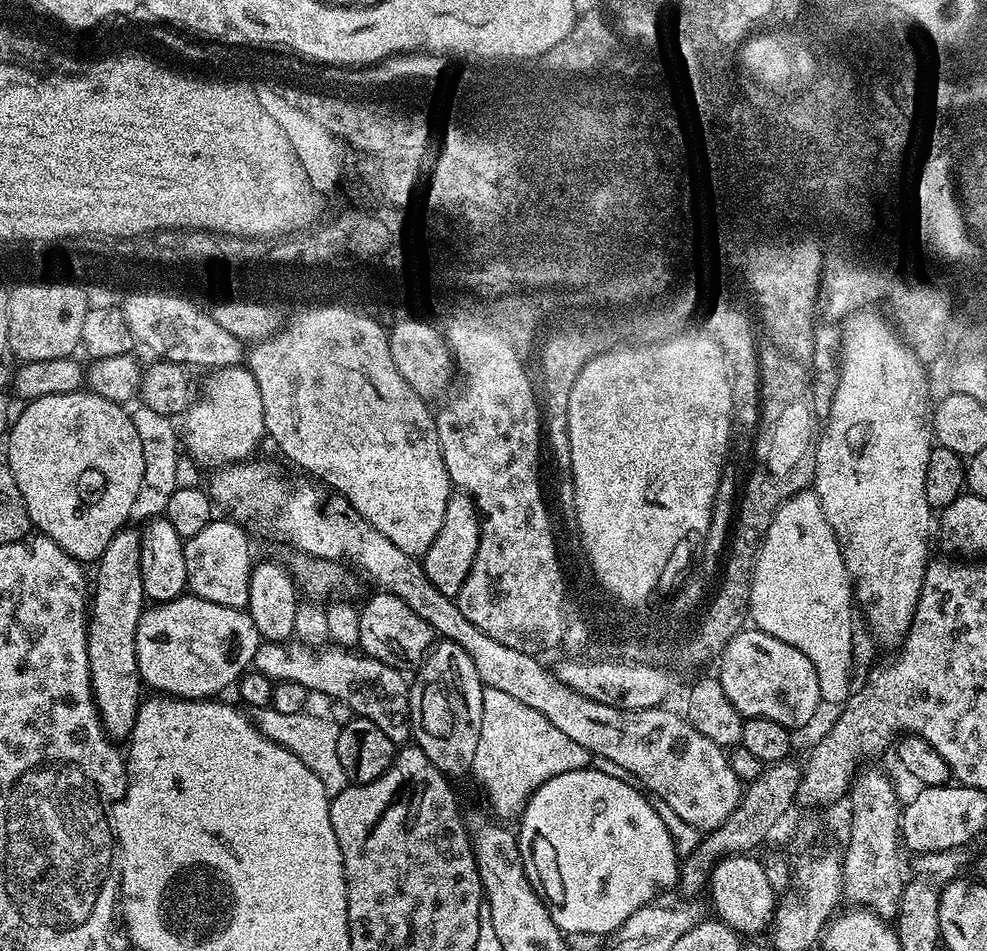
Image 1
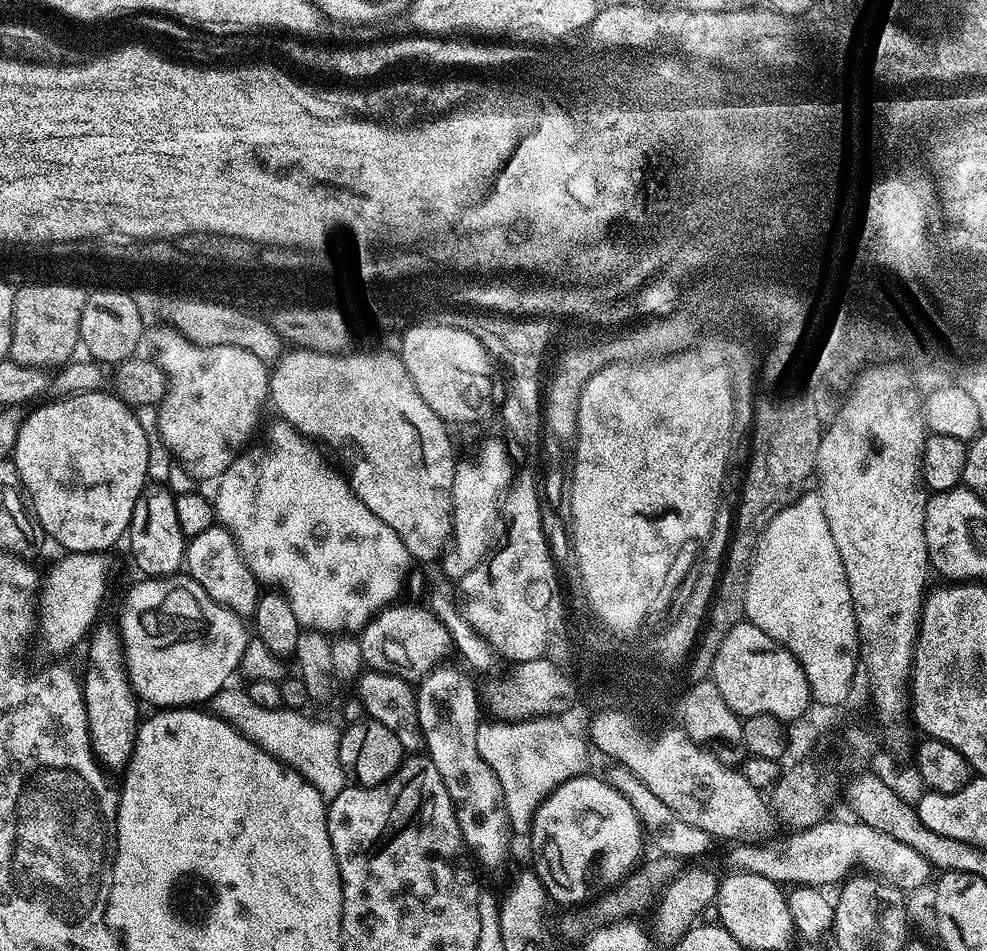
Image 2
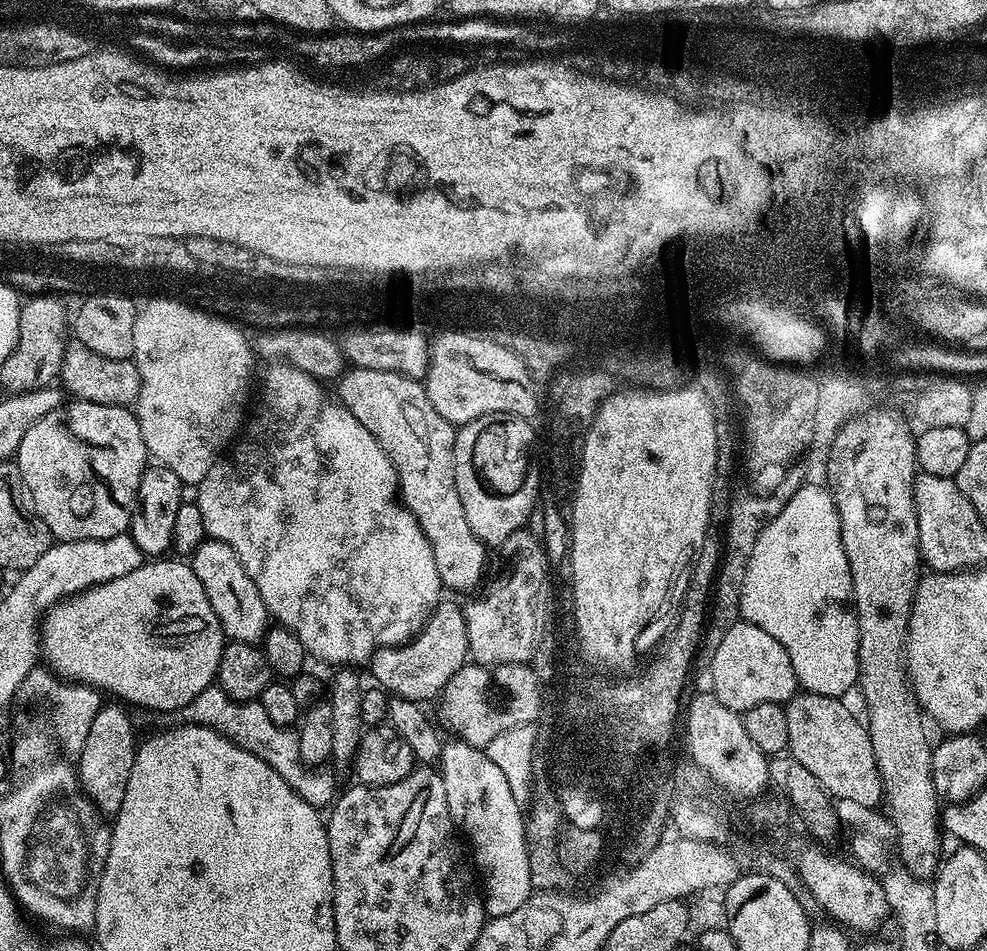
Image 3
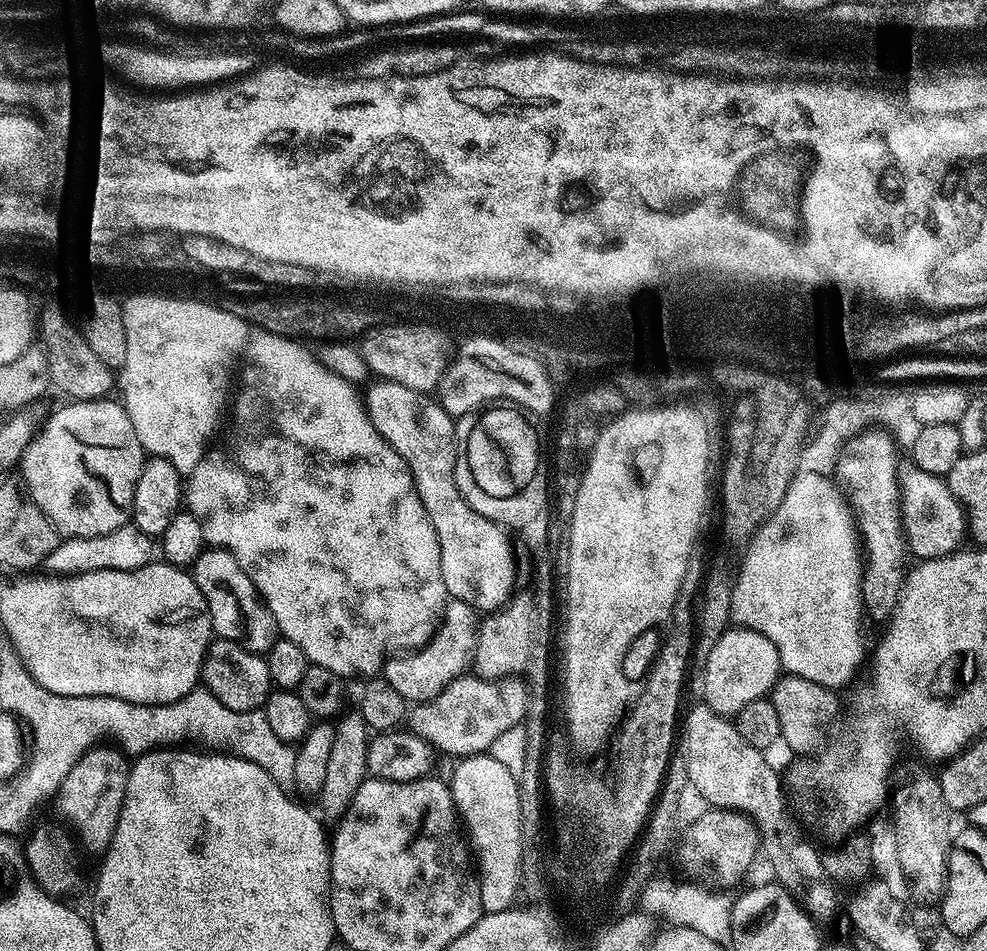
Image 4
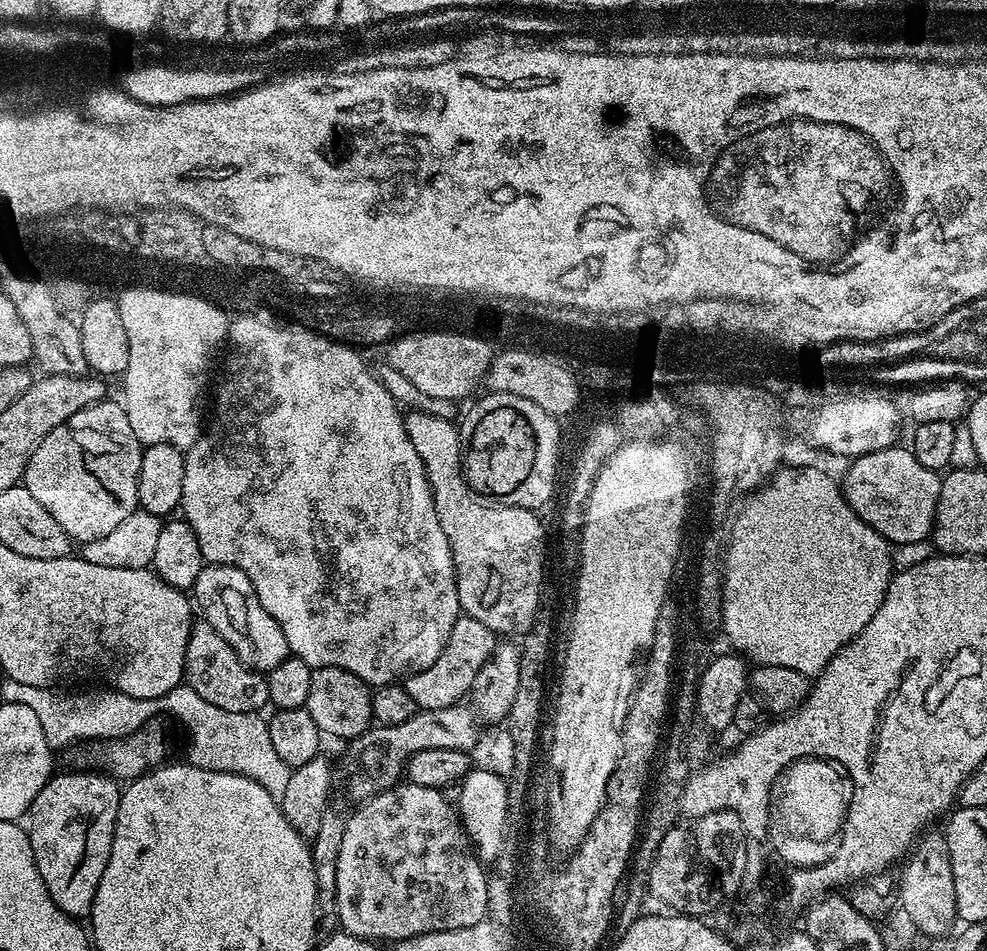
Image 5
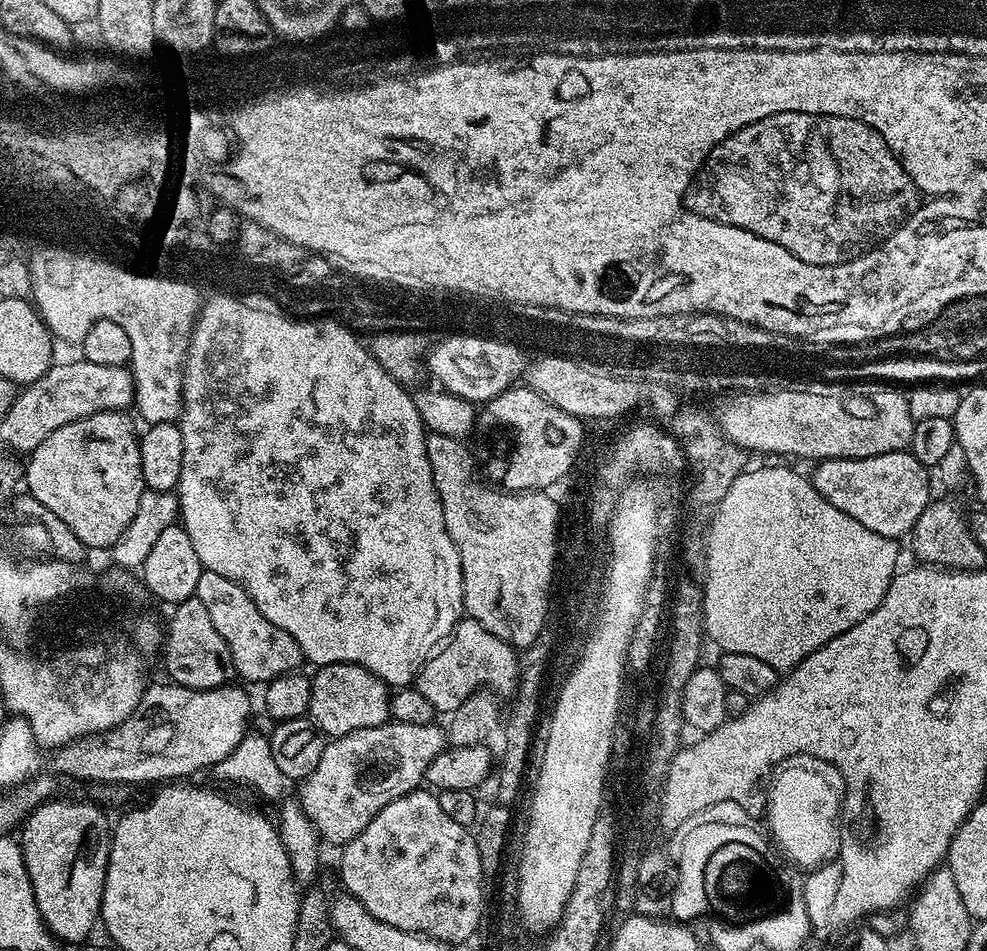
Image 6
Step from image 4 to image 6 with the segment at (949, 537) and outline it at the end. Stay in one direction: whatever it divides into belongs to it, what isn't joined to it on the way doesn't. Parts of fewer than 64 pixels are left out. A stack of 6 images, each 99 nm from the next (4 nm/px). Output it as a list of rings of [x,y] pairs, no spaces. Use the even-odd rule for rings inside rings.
[[[908,450],[853,460],[821,460],[813,468],[816,469],[810,472],[810,479],[814,490],[818,490],[830,506],[838,506],[842,514],[850,514],[854,522],[862,522],[862,526],[874,530],[874,534],[907,537],[930,502],[929,469]]]

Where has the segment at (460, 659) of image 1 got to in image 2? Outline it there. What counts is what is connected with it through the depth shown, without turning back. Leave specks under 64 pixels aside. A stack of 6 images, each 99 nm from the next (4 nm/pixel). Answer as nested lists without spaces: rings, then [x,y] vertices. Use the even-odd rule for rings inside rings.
[[[448,667],[435,668],[419,681],[416,688],[418,726],[424,735],[426,755],[434,762],[438,774],[442,774],[442,782],[446,782],[465,845],[486,867],[500,868],[510,860],[512,827],[508,824],[502,782],[498,782],[498,774],[494,774],[482,754],[478,754],[476,729],[482,720],[482,702],[477,687],[475,690],[467,676],[469,673]]]

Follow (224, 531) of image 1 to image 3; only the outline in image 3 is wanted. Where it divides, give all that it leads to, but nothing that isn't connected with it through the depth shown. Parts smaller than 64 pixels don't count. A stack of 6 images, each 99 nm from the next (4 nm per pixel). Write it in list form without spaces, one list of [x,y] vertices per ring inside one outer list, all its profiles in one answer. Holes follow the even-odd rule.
[[[206,538],[192,553],[190,565],[198,576],[198,581],[202,582],[202,588],[218,616],[225,637],[229,641],[259,645],[270,627],[268,607],[266,602],[262,602],[258,586],[254,586],[250,574],[246,574],[238,554],[234,554],[232,547],[221,540]]]

